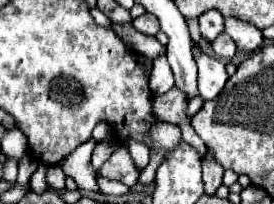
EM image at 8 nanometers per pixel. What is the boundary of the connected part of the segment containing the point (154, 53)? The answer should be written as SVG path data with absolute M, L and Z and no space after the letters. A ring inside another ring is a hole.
M113 22L111 26L113 26L113 30L121 36L121 40L123 40L129 48L133 48L133 50L137 50L137 52L143 52L143 54L149 56L151 60L155 60L159 54L165 54L165 46L159 44L155 36L147 36L147 34L137 32L131 22L125 22L125 24L115 24L115 22Z

